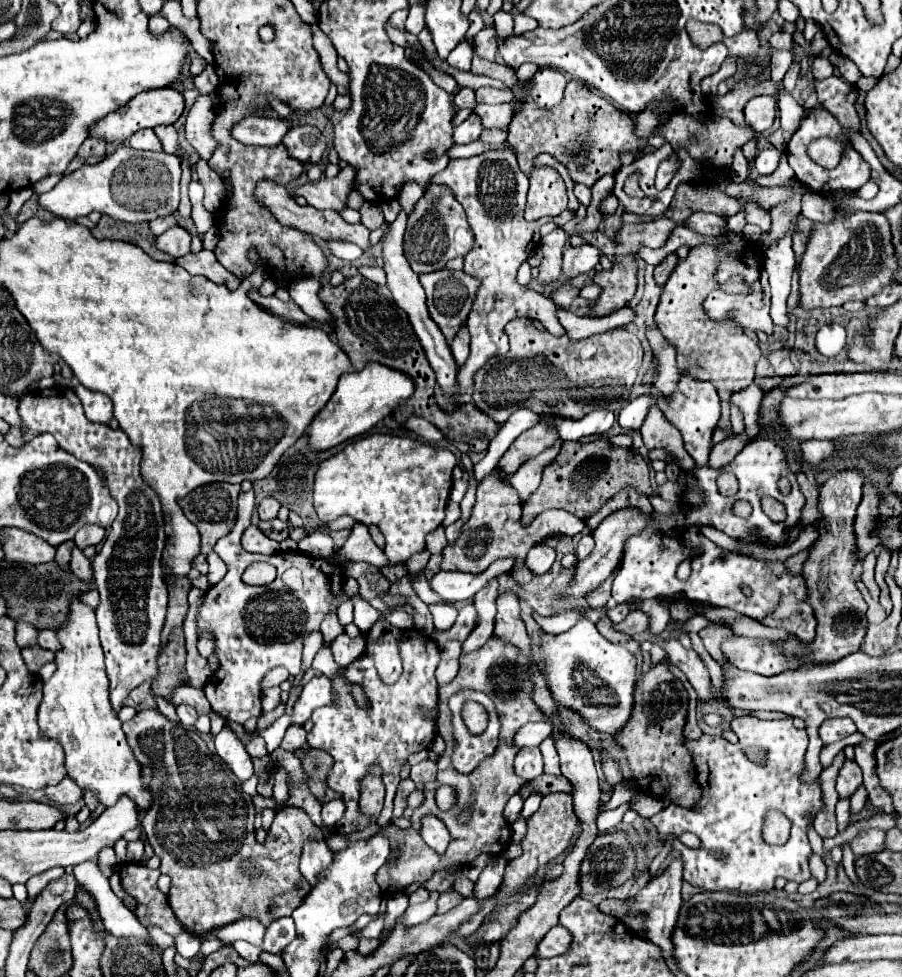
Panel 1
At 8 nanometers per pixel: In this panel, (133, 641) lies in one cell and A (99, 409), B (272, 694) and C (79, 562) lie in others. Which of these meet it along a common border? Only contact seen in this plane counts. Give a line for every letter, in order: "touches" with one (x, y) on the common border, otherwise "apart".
A: touches (84, 411)
B: apart
C: touches (92, 571)

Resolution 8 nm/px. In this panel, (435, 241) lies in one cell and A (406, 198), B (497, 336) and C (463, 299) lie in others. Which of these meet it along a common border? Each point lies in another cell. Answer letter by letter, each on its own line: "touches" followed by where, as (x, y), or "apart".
A: touches (415, 202)
B: touches (464, 212)
C: touches (431, 271)

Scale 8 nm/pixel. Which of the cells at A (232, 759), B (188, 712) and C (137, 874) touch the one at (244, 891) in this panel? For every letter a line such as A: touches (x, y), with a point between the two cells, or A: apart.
A: touches (227, 765)
B: touches (182, 724)
C: touches (175, 913)

